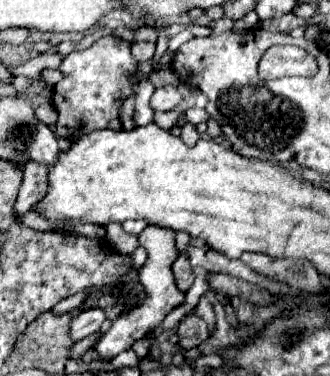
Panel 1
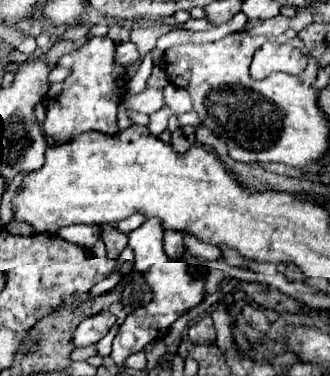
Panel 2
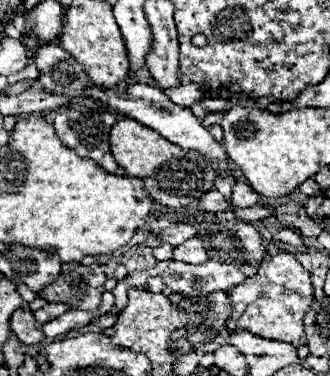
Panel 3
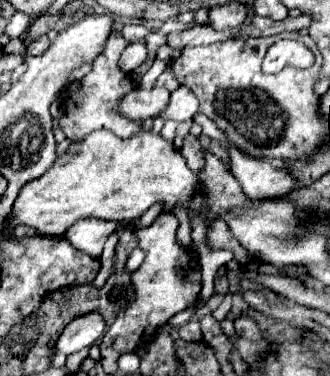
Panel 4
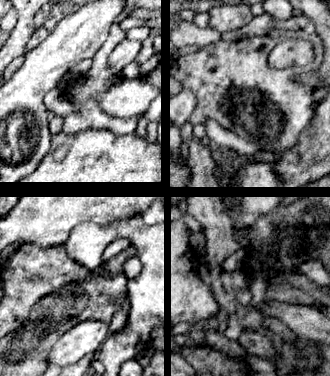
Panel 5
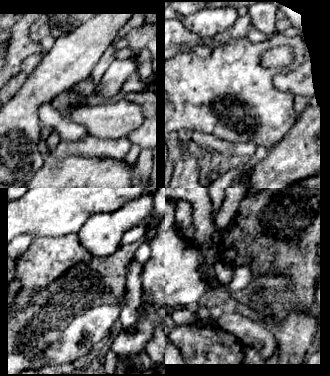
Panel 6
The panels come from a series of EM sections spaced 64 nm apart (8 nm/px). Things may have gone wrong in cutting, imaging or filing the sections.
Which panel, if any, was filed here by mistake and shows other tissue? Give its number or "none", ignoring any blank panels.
3

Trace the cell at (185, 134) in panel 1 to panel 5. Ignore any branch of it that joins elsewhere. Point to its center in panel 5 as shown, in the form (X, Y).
(206, 203)

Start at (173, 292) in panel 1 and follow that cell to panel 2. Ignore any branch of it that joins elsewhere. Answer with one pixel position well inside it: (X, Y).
(177, 284)

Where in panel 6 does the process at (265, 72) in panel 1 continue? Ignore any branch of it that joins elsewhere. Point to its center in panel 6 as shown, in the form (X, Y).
(278, 58)

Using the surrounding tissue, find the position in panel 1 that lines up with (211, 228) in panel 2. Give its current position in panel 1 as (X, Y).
(222, 227)

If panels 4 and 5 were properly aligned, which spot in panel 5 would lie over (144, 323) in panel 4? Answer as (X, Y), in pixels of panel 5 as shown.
(142, 331)

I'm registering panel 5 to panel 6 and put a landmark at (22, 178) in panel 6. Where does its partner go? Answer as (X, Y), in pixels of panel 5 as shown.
(27, 159)

